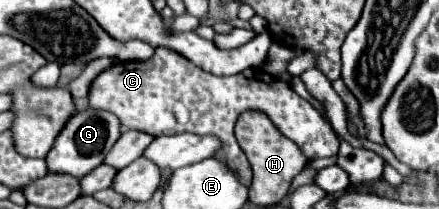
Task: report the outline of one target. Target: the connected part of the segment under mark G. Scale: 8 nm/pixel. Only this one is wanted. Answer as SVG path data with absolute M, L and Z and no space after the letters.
M91 107L85 111L77 111L73 113L73 117L69 117L65 129L61 129L57 141L53 143L53 149L47 153L49 171L69 173L81 179L105 161L105 153L109 153L109 149L117 143L119 137L121 137L121 121L113 113Z

